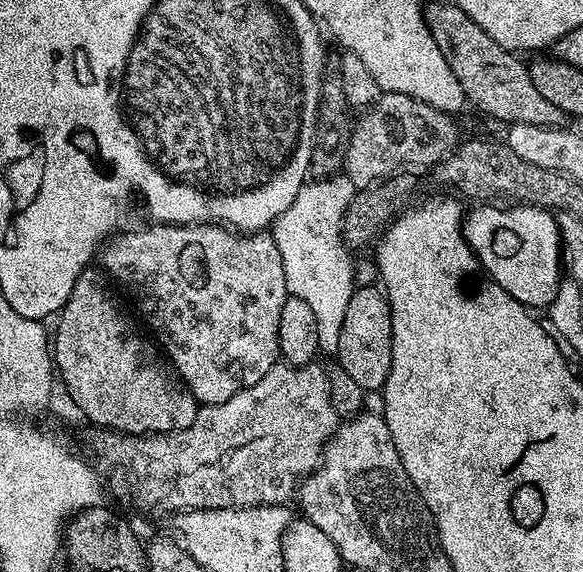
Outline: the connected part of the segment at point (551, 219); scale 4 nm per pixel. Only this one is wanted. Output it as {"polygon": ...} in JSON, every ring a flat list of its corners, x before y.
{"polygon":[[483,204,477,208,479,210,473,210,470,214,468,211,464,215,465,242,473,250,480,269,487,275,488,281,503,288,503,292,519,300,526,308,534,308,533,306,548,308,555,300,557,290,563,281,563,247,557,218,550,211,539,206,513,204,510,205,510,210,500,210,497,206,500,205]]}

